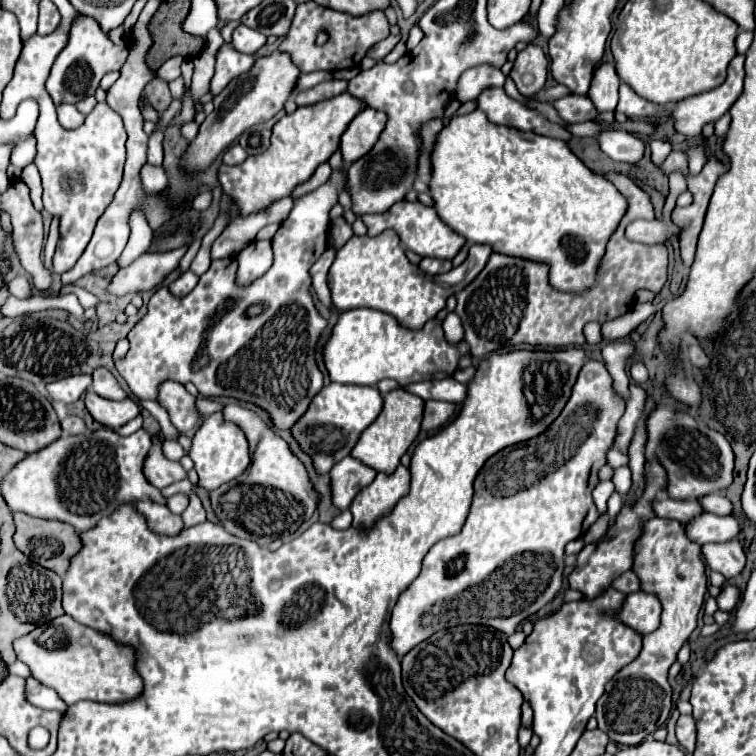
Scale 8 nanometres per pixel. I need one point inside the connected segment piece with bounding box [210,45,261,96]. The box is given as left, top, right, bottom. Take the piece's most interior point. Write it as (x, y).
(230, 63)

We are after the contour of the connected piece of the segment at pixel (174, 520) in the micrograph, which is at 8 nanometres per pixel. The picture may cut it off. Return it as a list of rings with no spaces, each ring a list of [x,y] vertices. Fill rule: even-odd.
[[[138,501],[138,512],[145,515],[147,525],[157,535],[177,535],[183,529],[183,521],[179,515],[173,515],[165,505],[153,503],[153,501]]]

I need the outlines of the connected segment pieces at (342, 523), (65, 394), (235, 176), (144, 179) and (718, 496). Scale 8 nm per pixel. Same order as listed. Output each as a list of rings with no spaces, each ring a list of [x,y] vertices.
[[[349,510],[341,511],[329,525],[333,525],[335,529],[347,529],[347,527],[351,527],[352,524],[352,514]]]
[[[91,375],[67,377],[63,381],[55,381],[55,383],[47,385],[49,395],[57,401],[63,401],[63,403],[75,403],[89,389],[91,389]]]
[[[341,93],[319,105],[299,107],[295,113],[285,115],[275,123],[273,143],[265,153],[247,157],[241,165],[219,167],[219,183],[237,207],[237,213],[243,213],[243,217],[259,213],[271,203],[289,197],[297,185],[309,181],[315,169],[323,161],[329,161],[333,151],[339,147],[339,137],[363,107],[365,105],[349,93]]]
[[[145,163],[141,169],[141,183],[146,193],[159,193],[167,185],[167,175],[163,167],[155,167]]]
[[[713,493],[703,497],[703,501],[699,501],[705,511],[715,513],[715,515],[731,515],[733,513],[733,503],[723,495],[723,493]]]

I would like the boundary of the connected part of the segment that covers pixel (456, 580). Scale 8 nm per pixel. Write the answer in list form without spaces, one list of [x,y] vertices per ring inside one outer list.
[[[587,361],[579,373],[579,379],[573,387],[573,393],[571,393],[571,399],[567,401],[565,409],[561,411],[561,415],[551,423],[551,427],[547,431],[543,431],[541,435],[537,435],[535,439],[527,441],[527,443],[519,443],[519,445],[513,445],[513,447],[507,447],[499,453],[495,453],[493,457],[489,457],[485,461],[485,469],[481,469],[477,473],[477,479],[475,479],[475,495],[473,495],[473,505],[471,505],[471,513],[467,517],[467,523],[465,527],[461,529],[461,533],[453,535],[453,537],[447,537],[443,541],[439,541],[435,547],[431,547],[431,551],[427,553],[427,557],[423,559],[423,569],[417,577],[417,581],[413,581],[399,597],[397,605],[393,607],[391,611],[391,619],[389,619],[389,639],[391,639],[391,647],[393,651],[397,653],[397,657],[401,659],[405,653],[409,653],[419,641],[425,641],[429,639],[433,633],[437,631],[443,631],[443,629],[449,629],[449,627],[455,627],[455,625],[463,625],[463,623],[485,623],[489,627],[495,627],[507,635],[513,635],[517,625],[527,619],[529,615],[537,613],[545,603],[549,603],[557,591],[561,589],[561,577],[563,577],[563,559],[565,559],[565,545],[573,539],[579,539],[583,535],[583,519],[589,511],[589,507],[593,505],[593,499],[591,499],[591,491],[593,487],[599,483],[597,481],[597,469],[601,465],[605,465],[605,453],[609,449],[609,445],[613,443],[615,439],[615,433],[617,433],[617,421],[621,419],[625,411],[625,405],[615,399],[613,395],[613,381],[611,381],[611,375],[605,367],[603,361]]]

